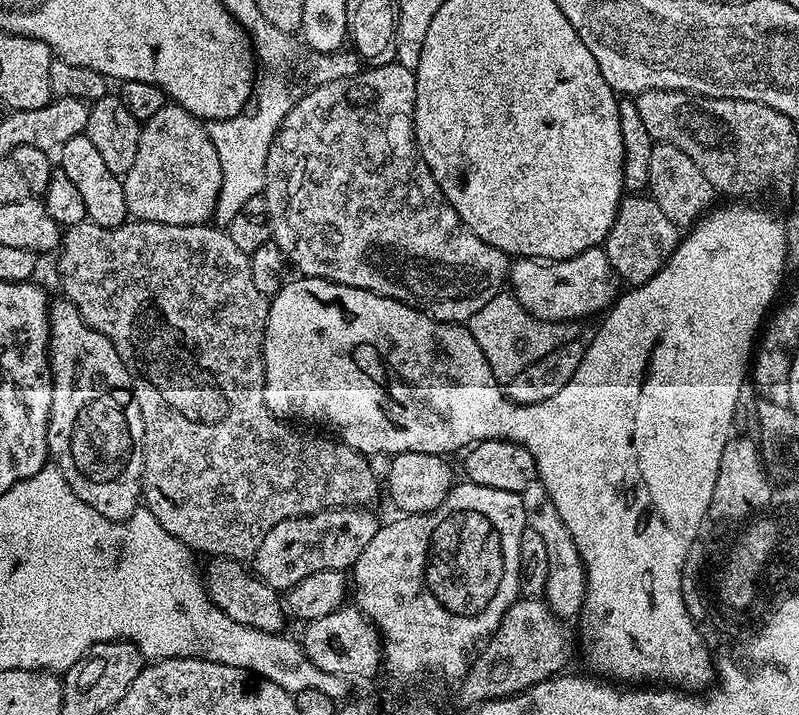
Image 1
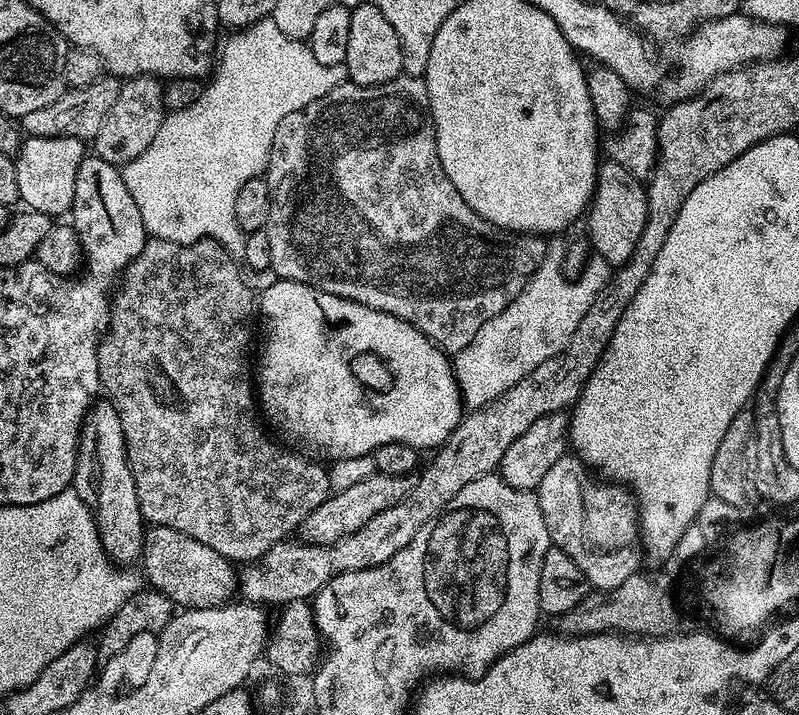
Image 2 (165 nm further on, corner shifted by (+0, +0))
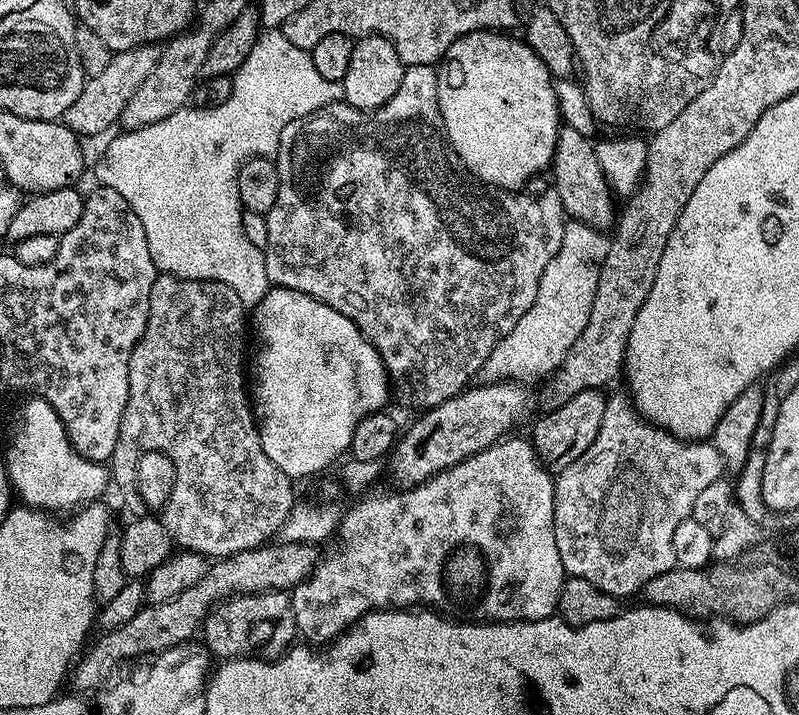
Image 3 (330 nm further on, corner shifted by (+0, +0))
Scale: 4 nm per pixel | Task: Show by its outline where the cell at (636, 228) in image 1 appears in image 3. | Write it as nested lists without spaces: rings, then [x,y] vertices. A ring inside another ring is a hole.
[[[561,127],[550,173],[556,179],[554,190],[562,198],[565,217],[581,220],[586,226],[608,230],[617,223],[618,204],[606,174],[596,157],[596,144],[570,127]]]

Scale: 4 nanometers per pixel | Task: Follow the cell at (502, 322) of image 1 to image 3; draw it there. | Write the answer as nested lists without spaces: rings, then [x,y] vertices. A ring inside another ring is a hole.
[[[569,219],[565,223],[562,246],[558,246],[558,254],[550,258],[546,270],[542,270],[534,306],[518,318],[514,330],[503,336],[494,350],[490,350],[490,358],[486,358],[483,371],[489,381],[543,381],[559,369],[570,346],[578,342],[578,334],[582,334],[590,322],[600,268],[604,265],[609,243],[609,237],[601,229],[586,226],[581,220]]]

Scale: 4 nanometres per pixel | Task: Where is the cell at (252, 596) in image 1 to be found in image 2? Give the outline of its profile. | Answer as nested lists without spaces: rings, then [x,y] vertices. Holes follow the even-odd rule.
[[[152,526],[144,533],[142,553],[142,576],[153,589],[164,592],[172,599],[173,605],[181,609],[219,608],[237,595],[238,572],[233,561],[227,560],[218,550],[210,550],[198,538],[182,534],[170,526]]]

